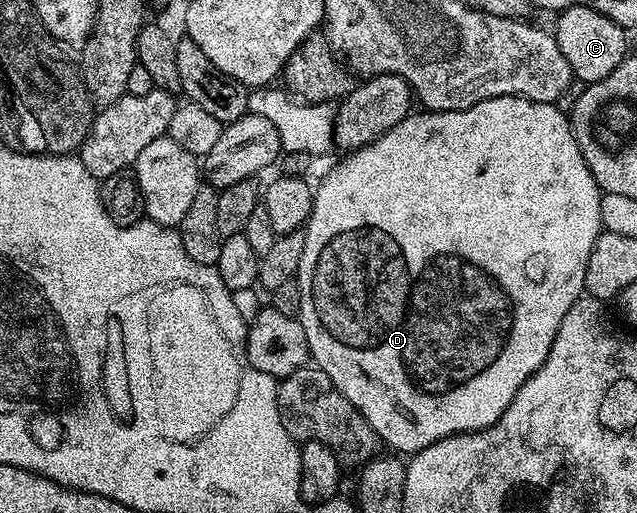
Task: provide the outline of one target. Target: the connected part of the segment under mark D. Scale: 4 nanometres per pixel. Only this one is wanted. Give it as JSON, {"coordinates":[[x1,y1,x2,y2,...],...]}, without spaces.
{"coordinates":[[488,97,487,100,475,103,469,109,420,111,421,113,413,111,370,145,363,145,359,149,352,150,348,155,342,156,345,158,322,179,321,186,319,184,316,186,313,195,313,209,309,212,309,219,303,226,305,230,303,259,299,259,299,271,295,278,301,296,299,320,307,335,309,356,312,364,324,371,331,379,331,383,335,383,338,391,361,412,363,419,367,419,367,423,371,423,371,427,382,442,386,446,390,445,393,448,390,450,396,451,398,454,412,455,431,447,431,443,442,441,456,433,476,433,479,429,494,425,503,415,503,411,507,411,511,399,515,399,521,384,545,362,547,351,551,351,551,343,559,331,559,323,563,323,563,315,567,315,567,311,571,311,575,299,579,299,585,293,587,259,591,255,591,247,595,247,595,239,603,231,601,224,603,191,595,183,595,179,579,151,568,116,564,112,561,114,557,108,556,104,548,101,532,101,526,97]]}

